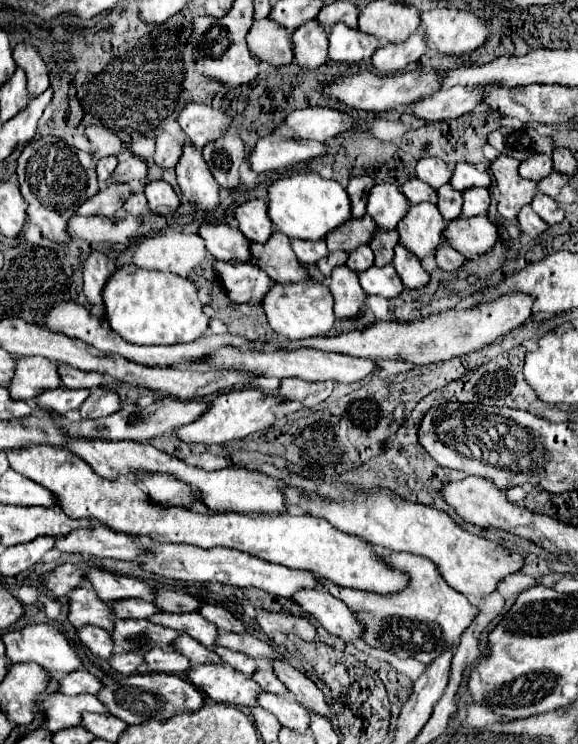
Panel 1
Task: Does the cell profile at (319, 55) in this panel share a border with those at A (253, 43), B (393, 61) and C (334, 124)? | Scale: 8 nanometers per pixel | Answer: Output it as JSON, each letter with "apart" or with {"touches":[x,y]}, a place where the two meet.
{"A":{"touches":[291,46]},"B":"apart","C":"apart"}

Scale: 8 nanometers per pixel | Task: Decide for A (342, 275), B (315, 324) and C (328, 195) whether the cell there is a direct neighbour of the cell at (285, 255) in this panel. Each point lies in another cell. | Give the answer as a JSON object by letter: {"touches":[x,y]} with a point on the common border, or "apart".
{"A":"apart","B":{"touches":[291,282]},"C":{"touches":[283,233]}}

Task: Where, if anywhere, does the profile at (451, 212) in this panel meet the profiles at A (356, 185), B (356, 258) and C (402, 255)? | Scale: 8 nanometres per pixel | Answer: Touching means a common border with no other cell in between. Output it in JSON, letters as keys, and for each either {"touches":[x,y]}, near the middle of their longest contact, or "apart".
{"A":"apart","B":"apart","C":"apart"}

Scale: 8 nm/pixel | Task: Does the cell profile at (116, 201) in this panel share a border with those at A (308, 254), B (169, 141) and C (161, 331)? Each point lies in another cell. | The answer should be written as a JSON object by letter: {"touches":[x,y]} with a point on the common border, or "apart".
{"A":"apart","B":"apart","C":"apart"}

